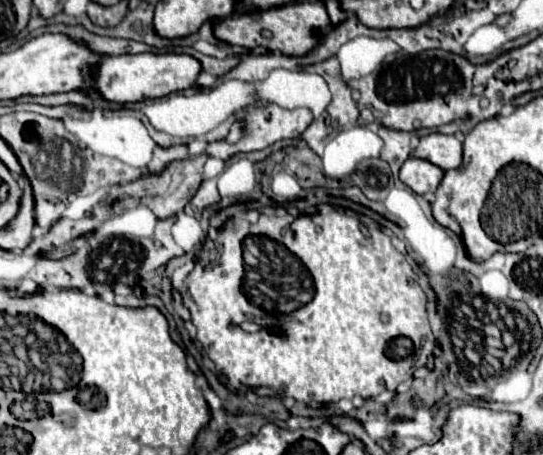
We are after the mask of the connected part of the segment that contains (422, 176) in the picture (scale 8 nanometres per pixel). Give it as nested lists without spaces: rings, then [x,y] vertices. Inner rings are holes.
[[[409,157],[403,167],[401,167],[401,181],[413,189],[417,195],[431,195],[437,191],[441,179],[443,179],[445,171],[425,159],[419,159],[419,157]]]

